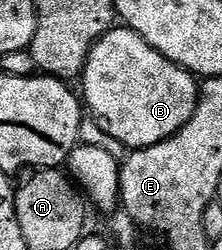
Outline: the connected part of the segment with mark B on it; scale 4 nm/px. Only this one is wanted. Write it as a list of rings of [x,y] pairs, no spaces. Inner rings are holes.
[[[125,26],[111,28],[95,42],[86,59],[80,83],[80,92],[89,115],[103,131],[118,139],[126,150],[151,148],[169,136],[175,136],[192,118],[200,91],[199,81],[191,73],[172,63],[167,56],[160,55],[141,34]]]

